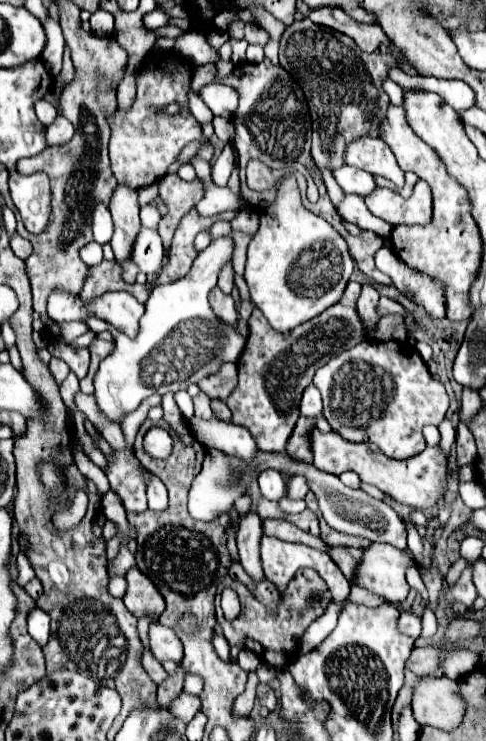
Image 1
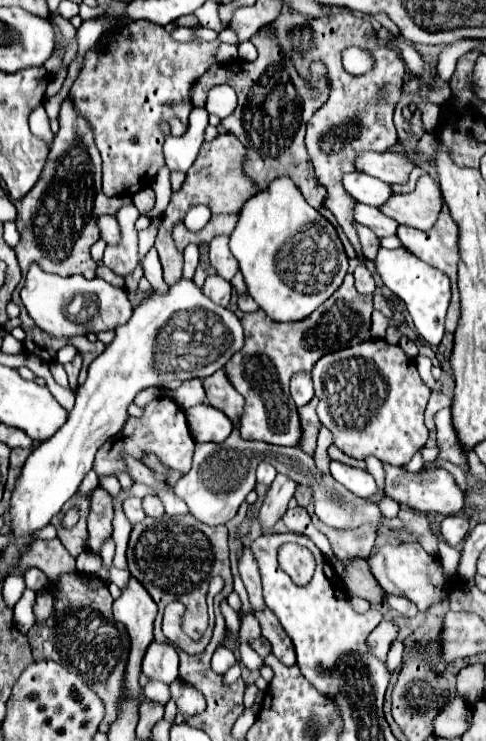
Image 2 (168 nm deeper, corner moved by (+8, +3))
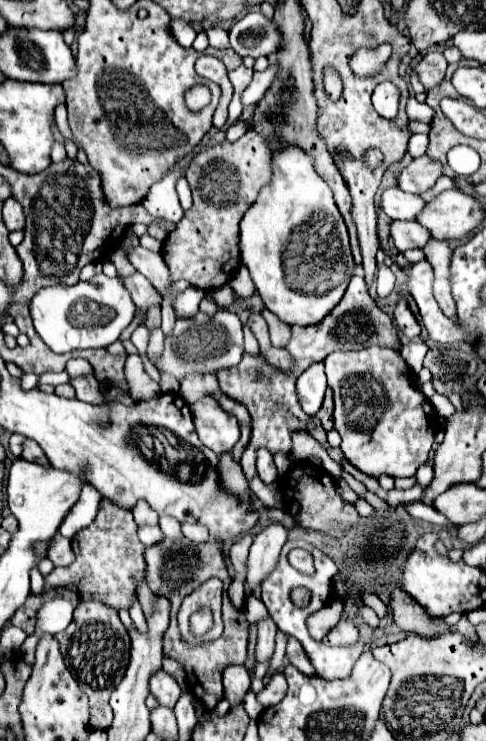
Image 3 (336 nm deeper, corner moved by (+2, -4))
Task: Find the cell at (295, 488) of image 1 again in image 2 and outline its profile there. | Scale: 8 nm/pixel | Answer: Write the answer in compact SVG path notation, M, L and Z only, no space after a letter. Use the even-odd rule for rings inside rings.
M277 474L277 478L271 484L271 490L259 510L259 524L261 530L271 530L279 518L285 514L289 500L295 494L295 482L283 474Z

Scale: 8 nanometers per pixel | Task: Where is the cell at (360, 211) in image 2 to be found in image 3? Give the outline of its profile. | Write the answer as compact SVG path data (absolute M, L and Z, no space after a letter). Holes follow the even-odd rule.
M391 221L389 233L391 233L391 237L395 241L395 247L399 251L423 247L431 239L429 231L425 231L425 227L421 227L417 221L405 221L405 223Z

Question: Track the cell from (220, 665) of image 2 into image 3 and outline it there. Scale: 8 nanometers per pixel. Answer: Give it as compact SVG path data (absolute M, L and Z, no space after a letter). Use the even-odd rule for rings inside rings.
M229 665L223 671L223 687L225 687L225 697L231 701L231 705L237 705L243 701L245 693L249 691L251 677L245 665Z

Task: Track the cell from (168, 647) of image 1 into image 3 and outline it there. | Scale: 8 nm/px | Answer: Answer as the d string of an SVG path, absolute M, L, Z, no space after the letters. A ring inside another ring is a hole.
M159 669L151 675L149 687L151 687L151 693L157 697L157 701L167 707L175 707L179 695L181 695L181 689L179 689L175 677L171 673L167 673L165 669Z

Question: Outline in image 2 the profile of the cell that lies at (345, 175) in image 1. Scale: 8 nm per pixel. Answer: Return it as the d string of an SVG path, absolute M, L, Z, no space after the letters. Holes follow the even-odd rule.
M353 172L343 176L343 186L357 202L369 206L383 206L393 196L389 184L363 172Z

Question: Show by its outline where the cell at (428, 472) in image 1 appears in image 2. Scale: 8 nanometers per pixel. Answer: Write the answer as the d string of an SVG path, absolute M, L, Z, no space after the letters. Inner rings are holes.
M385 466L385 472L387 472L387 478L385 478L385 492L395 500L399 502L401 506L409 506L417 512L437 512L437 514L443 514L443 516L451 516L451 514L457 514L461 508L463 508L463 492L461 488L457 486L455 478L439 468L439 470L423 470L423 472L407 472L405 468L397 468L397 466Z

